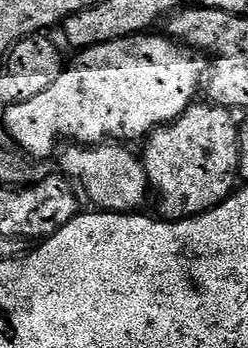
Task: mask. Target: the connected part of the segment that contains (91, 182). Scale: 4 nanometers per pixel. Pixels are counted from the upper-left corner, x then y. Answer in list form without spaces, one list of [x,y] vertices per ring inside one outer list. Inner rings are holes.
[[[108,141],[102,145],[71,145],[68,151],[62,152],[62,174],[74,181],[81,188],[82,194],[87,195],[96,203],[98,210],[103,213],[135,213],[149,199],[149,184],[147,171],[143,168],[142,158],[130,151],[130,146]]]

